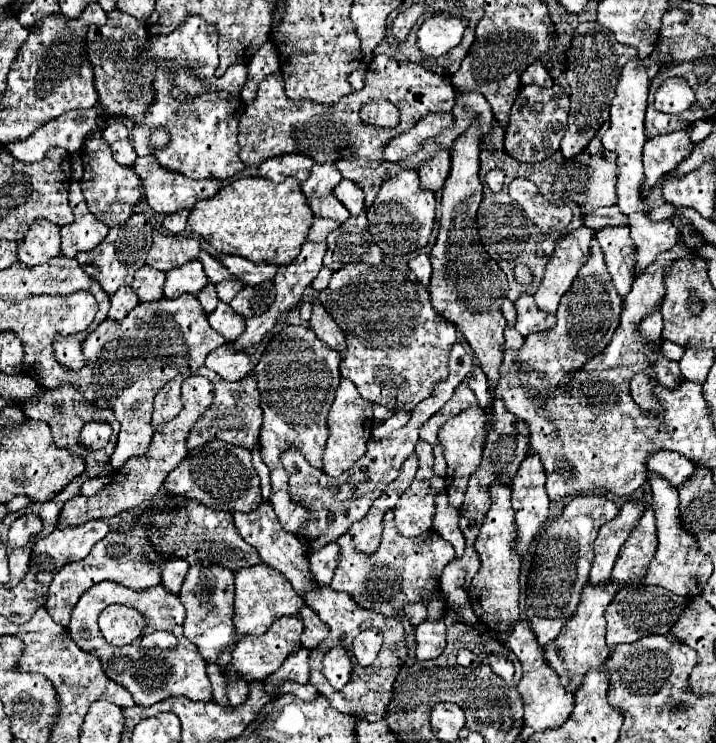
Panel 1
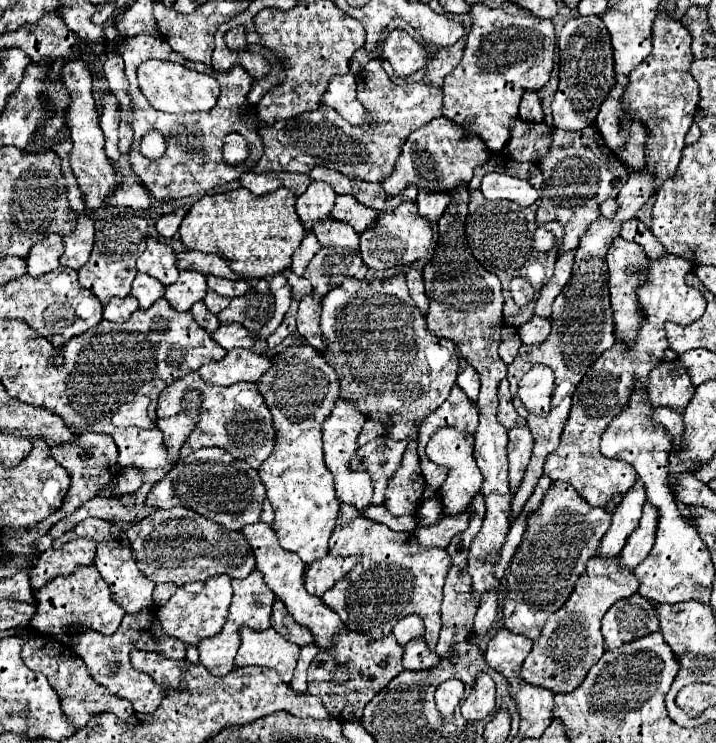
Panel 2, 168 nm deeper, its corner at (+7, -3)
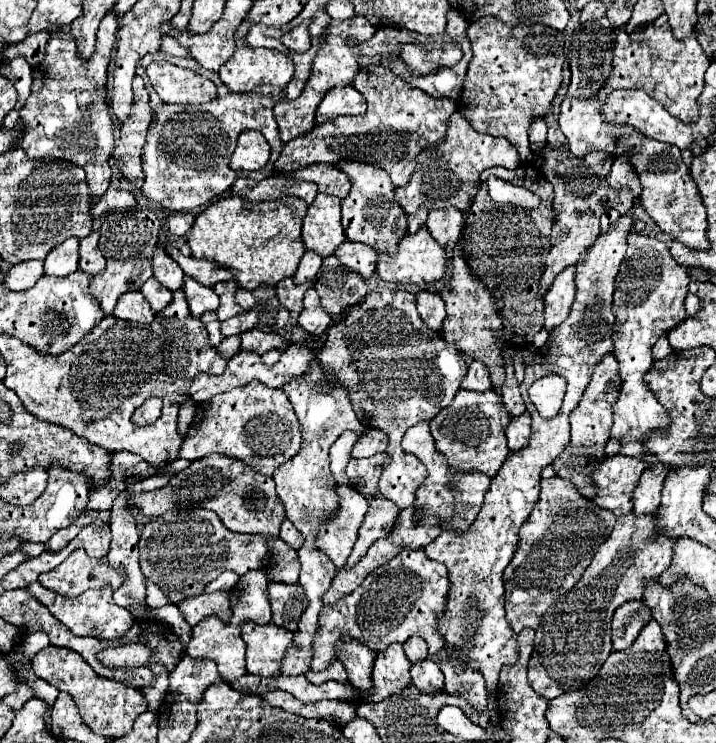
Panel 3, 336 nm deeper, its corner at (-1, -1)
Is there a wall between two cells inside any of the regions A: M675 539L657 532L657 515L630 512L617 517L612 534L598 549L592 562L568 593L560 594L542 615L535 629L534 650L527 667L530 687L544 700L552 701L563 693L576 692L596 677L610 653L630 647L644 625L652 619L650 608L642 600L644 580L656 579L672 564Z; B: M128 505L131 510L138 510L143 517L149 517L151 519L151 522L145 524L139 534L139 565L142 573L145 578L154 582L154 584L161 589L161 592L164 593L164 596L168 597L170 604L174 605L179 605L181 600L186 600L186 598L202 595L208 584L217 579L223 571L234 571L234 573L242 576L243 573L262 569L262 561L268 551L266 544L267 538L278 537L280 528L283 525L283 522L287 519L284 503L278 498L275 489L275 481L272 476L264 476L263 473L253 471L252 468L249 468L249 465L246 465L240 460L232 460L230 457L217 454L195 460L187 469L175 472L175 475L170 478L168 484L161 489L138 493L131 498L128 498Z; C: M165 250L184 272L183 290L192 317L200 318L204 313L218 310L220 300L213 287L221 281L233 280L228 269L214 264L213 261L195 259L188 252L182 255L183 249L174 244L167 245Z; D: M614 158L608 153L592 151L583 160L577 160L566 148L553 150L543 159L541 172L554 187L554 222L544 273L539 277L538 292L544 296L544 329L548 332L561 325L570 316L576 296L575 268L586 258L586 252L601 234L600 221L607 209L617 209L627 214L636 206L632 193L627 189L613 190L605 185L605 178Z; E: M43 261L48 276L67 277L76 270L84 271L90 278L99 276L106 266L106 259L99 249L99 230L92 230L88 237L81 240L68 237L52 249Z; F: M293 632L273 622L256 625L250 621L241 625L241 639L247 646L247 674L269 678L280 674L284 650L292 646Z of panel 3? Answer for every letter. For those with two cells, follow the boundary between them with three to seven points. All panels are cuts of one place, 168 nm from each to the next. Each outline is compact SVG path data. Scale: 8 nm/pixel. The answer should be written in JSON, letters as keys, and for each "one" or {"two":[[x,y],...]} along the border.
{"A":{"two":[[641,600],[635,598],[627,600],[613,613],[610,624],[610,639],[613,649]]},"B":{"two":[[151,520],[170,509],[203,507],[210,509],[232,531],[255,533],[266,538]]},"C":{"two":[[185,276],[187,275],[212,288]]},"D":{"two":[[574,268],[567,267],[560,272],[553,279],[544,295]]},"E":{"two":[[80,240],[78,244],[78,269]]},"F":"one"}

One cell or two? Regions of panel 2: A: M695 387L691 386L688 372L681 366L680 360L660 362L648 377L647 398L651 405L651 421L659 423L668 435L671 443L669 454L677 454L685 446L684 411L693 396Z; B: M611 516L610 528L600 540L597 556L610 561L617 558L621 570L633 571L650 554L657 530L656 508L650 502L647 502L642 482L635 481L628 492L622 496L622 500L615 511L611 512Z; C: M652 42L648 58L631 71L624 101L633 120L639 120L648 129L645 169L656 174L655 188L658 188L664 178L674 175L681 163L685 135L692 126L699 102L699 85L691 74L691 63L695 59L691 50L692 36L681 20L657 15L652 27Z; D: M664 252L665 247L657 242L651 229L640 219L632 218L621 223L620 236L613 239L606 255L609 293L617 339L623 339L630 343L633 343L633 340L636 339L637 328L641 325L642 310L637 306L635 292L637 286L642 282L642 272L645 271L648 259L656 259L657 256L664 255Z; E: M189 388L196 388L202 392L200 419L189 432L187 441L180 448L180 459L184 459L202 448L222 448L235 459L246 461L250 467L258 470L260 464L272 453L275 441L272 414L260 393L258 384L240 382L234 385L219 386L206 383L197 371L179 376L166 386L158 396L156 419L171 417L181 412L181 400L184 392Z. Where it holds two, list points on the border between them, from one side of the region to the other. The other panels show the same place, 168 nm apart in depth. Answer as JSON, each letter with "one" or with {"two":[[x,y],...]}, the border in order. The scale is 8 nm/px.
{"A":{"two":[[651,406],[665,405],[683,411]]},"B":{"two":[[646,502],[642,505],[637,527],[627,537],[617,558]]},"C":"one","D":{"two":[[620,236],[639,244],[648,258]]},"E":"one"}

